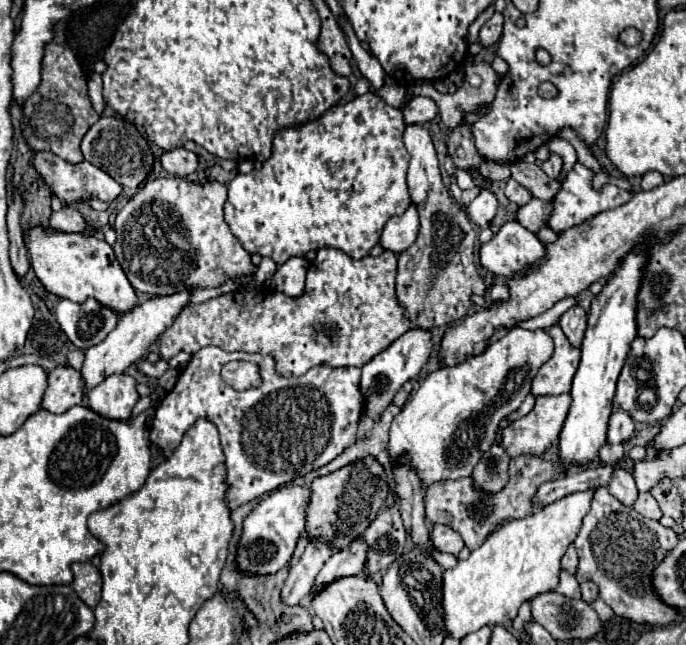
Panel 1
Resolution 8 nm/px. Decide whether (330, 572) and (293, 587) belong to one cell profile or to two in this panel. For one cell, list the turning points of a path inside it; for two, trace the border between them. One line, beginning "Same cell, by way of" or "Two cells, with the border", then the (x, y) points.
Two cells, with the border (306, 600), (307, 595), (310, 593), (310, 590), (314, 585), (316, 576), (320, 573), (322, 566), (330, 559), (330, 556), (332, 556), (333, 553)

